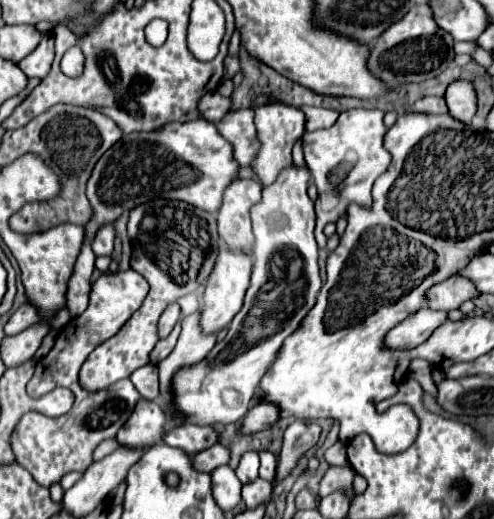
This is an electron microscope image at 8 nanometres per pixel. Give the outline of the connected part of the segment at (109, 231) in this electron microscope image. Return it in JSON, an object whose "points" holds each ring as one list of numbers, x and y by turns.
{"points":[[114,222,106,224,100,228,100,232,96,232,94,240,92,240,92,250,96,256,110,256,112,248,114,248,114,238,116,238,116,228]]}

